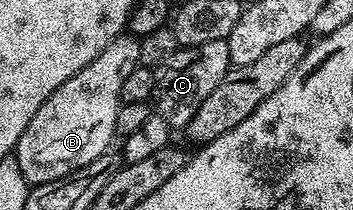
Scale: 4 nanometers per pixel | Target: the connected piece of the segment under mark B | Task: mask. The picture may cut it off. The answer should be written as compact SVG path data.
M130 34L120 35L95 60L88 62L84 70L72 74L72 78L68 78L68 82L56 89L46 99L44 106L40 106L36 114L32 114L32 122L28 122L24 134L20 134L16 149L16 159L27 185L53 184L65 180L78 169L88 166L88 162L107 155L109 148L106 147L109 146L110 140L115 139L116 110L123 104L124 81L136 67L139 67L138 40Z

